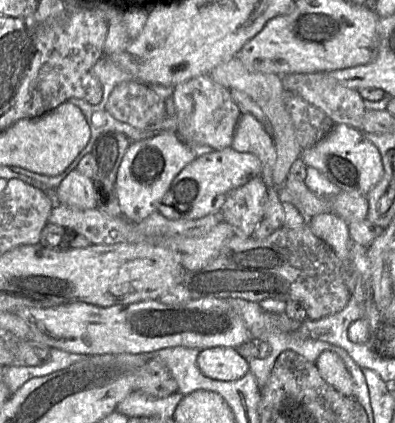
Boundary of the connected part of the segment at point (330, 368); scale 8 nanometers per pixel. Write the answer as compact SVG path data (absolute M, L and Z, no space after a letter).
M333 352L320 354L315 363L323 379L336 391L354 397L354 382L342 359Z

